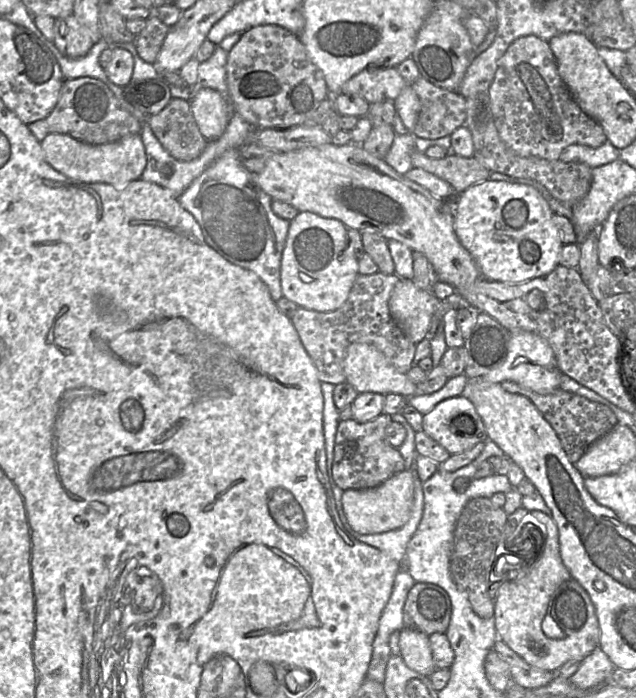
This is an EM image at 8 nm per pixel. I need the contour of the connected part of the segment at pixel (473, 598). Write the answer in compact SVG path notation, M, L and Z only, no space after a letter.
M489 498L471 499L463 508L455 526L450 556L450 575L457 587L464 591L473 611L483 619L494 617L494 601L488 595L488 581L494 553L504 531L508 515Z

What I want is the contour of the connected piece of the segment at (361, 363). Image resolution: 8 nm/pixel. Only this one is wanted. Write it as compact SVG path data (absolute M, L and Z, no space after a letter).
M351 343L343 362L346 382L358 393L400 394L406 398L418 393L417 385L389 363L371 344Z

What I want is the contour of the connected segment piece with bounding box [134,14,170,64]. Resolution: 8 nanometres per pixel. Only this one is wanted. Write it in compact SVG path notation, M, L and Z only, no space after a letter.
M155 14L146 19L144 29L136 35L134 44L141 59L154 64L170 27Z

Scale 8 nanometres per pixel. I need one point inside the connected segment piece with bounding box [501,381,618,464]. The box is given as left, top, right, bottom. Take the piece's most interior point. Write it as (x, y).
(578, 422)

